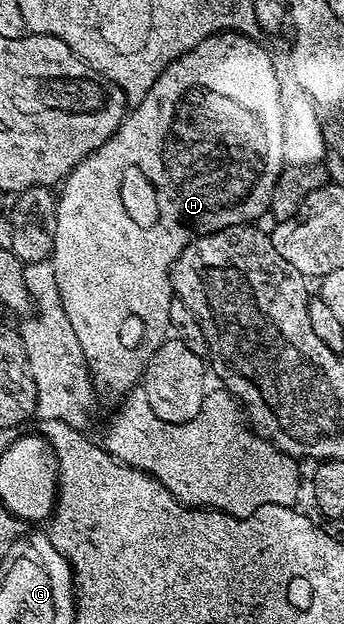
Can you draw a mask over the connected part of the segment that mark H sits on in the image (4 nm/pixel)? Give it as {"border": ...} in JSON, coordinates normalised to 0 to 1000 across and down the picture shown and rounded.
{"border":[[[657,50],[651,53],[616,53],[602,63],[590,63],[567,74],[564,79],[547,79],[529,91],[515,91],[503,99],[485,106],[477,114],[456,122],[456,130],[448,131],[442,139],[424,146],[419,155],[407,162],[395,163],[366,179],[363,189],[352,194],[346,202],[331,213],[326,213],[314,223],[282,237],[273,245],[256,245],[238,258],[233,258],[215,269],[201,276],[198,284],[186,285],[183,295],[172,303],[172,314],[166,316],[166,356],[160,357],[160,370],[154,372],[154,402],[148,407],[148,423],[160,434],[160,447],[172,454],[172,473],[183,479],[183,498],[195,498],[195,511],[206,511],[206,524],[218,530],[218,538],[230,542],[230,556],[241,559],[241,569],[247,571],[247,580],[259,583],[259,603],[270,607],[270,622],[285,631],[320,630],[323,635],[349,638],[355,633],[372,631],[378,625],[390,622],[419,606],[422,591],[433,585],[433,579],[451,569],[451,563],[462,554],[477,550],[485,543],[485,534],[480,527],[494,526],[491,518],[491,494],[497,486],[509,479],[503,468],[503,455],[491,452],[491,433],[503,429],[509,415],[532,402],[532,396],[547,393],[564,380],[590,373],[622,373],[640,367],[657,367],[674,361],[709,361],[715,357],[744,356],[744,348],[773,346],[782,321],[788,319],[788,306],[799,300],[805,292],[805,282],[817,279],[817,272],[828,269],[831,261],[823,255],[823,204],[817,202],[817,183],[823,179],[823,154],[817,155],[817,130],[805,125],[805,111],[794,106],[794,91],[756,72],[747,66],[733,66],[733,58],[709,53],[680,53],[674,50]]]}

